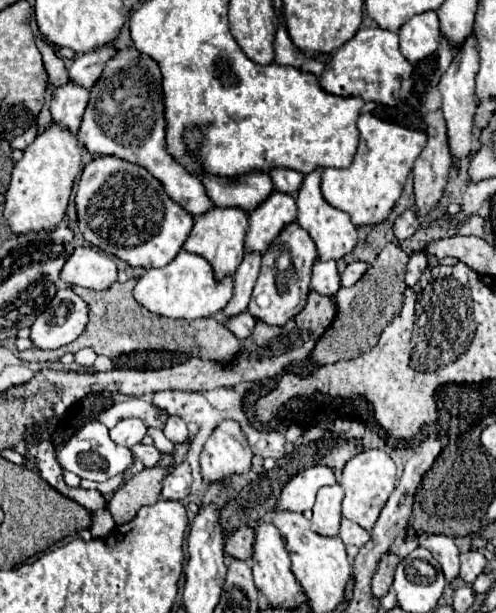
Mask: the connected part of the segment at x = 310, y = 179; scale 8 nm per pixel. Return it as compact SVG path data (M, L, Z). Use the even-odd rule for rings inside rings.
M314 169L312 173L304 175L302 187L298 189L298 223L310 233L312 241L318 247L318 255L322 261L328 259L342 259L346 253L352 253L352 249L358 243L358 231L354 227L354 223L350 221L350 215L332 207L328 201L324 201L322 191L320 191L320 175L322 169Z

